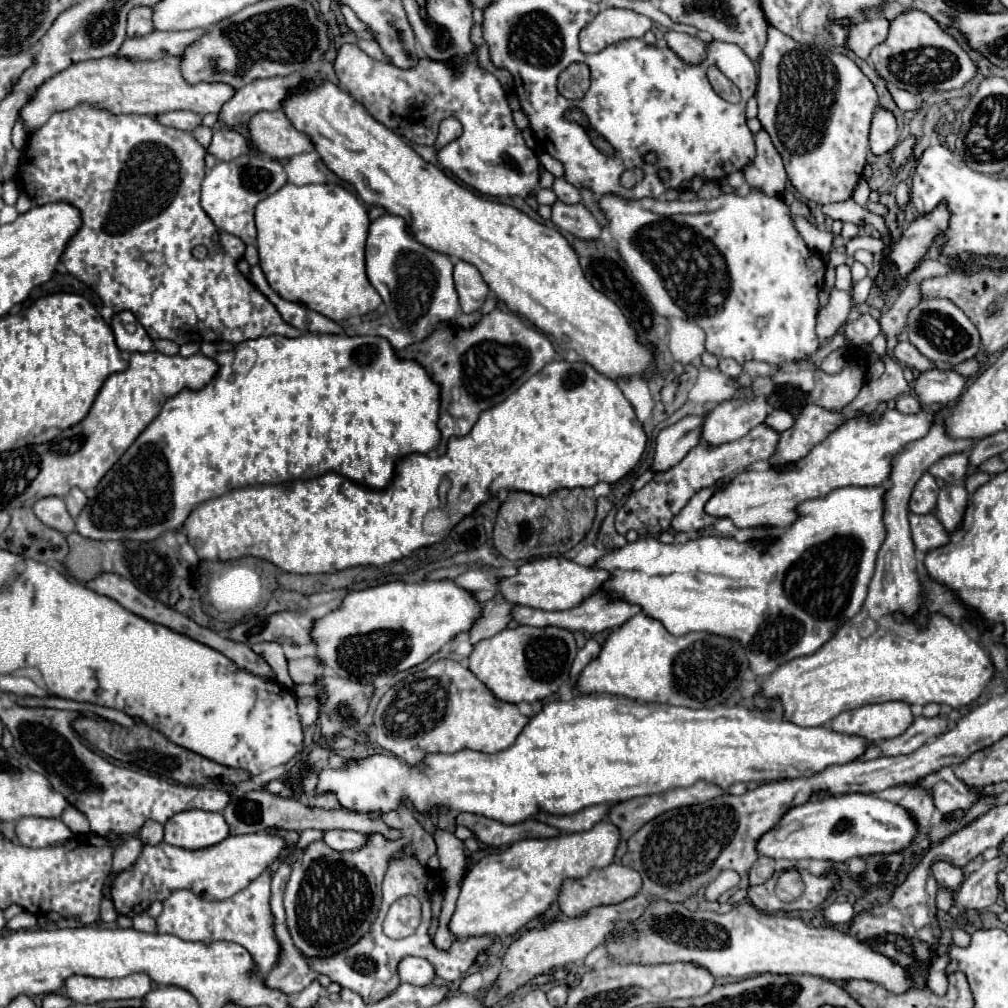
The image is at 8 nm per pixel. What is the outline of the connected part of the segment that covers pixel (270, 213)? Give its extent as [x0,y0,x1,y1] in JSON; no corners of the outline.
[255,183,381,321]

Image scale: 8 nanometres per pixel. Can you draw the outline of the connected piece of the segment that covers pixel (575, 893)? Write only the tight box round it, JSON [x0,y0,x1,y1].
[559,863,643,917]

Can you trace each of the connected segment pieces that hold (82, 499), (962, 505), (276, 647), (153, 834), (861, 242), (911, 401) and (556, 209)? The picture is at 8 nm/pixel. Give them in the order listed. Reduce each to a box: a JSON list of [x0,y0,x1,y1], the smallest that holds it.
[[65,487,87,519],[935,485,969,533],[251,643,295,689],[139,821,163,845],[847,237,885,255],[895,393,919,413],[551,201,601,241]]

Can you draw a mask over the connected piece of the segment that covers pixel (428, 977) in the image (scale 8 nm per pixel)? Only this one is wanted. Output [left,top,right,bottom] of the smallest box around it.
[399,957,435,987]

